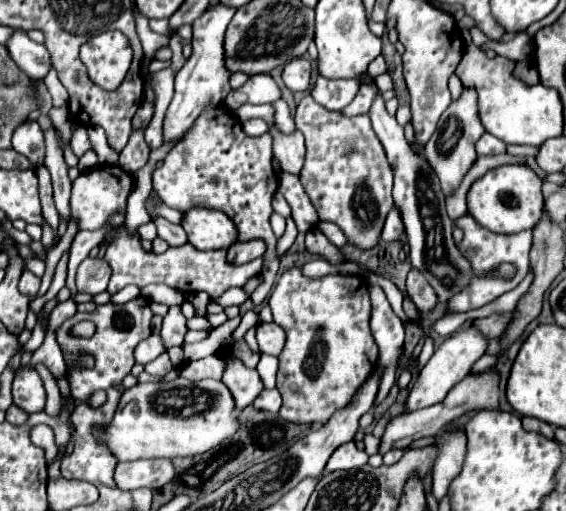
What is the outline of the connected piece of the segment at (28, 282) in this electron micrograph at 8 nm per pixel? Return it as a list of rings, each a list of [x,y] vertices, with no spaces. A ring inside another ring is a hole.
[[[24,270],[24,272],[22,272],[22,276],[20,276],[18,290],[20,290],[22,294],[26,294],[26,296],[34,298],[34,296],[36,296],[36,292],[38,292],[38,288],[40,288],[40,278],[38,278],[38,276],[34,276],[30,270]]]

